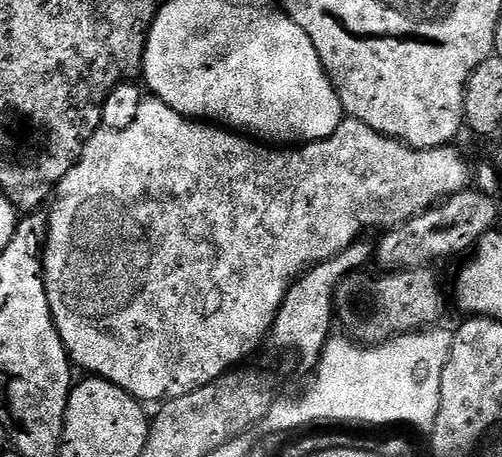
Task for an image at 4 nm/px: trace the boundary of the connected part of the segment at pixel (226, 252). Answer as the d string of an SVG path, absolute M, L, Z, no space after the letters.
M141 98L134 125L126 125L126 129L117 131L101 126L84 142L82 153L76 158L70 173L66 173L66 177L56 184L50 203L52 212L48 211L46 215L47 238L42 252L44 283L52 319L64 342L68 358L77 368L80 366L84 373L110 381L118 385L118 389L126 389L126 393L145 405L159 405L170 399L186 397L186 393L194 393L210 385L215 379L222 378L237 365L243 364L240 362L263 339L265 342L286 293L309 267L342 253L363 236L360 235L363 231L380 233L397 227L399 223L429 211L441 199L449 199L454 193L465 190L470 183L470 167L468 171L467 161L454 148L449 145L420 151L370 129L370 125L362 125L362 121L345 117L328 139L305 143L295 149L281 149L231 129L179 115L161 99Z

